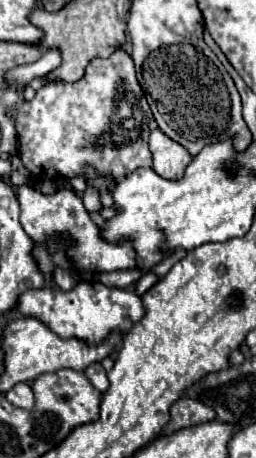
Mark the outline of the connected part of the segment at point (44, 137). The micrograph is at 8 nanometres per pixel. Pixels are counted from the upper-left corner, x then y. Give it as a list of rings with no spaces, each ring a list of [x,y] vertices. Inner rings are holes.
[[[118,49],[108,59],[90,61],[80,81],[50,83],[36,91],[36,97],[30,101],[30,151],[18,151],[18,157],[34,179],[82,177],[88,185],[84,195],[86,209],[100,211],[100,193],[86,175],[86,167],[114,181],[138,167],[152,167],[148,149],[152,129],[156,129],[156,121],[136,81],[132,57]],[[98,139],[100,147],[96,147]]]

